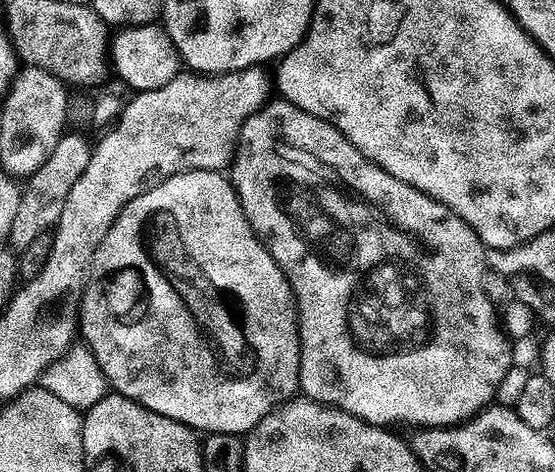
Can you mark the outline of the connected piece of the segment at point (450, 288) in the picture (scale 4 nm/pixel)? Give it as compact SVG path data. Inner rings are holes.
M283 98L273 99L271 102L265 104L263 108L258 109L254 114L250 114L250 118L244 120L244 125L240 131L240 138L236 145L236 155L230 165L230 179L232 185L236 188L240 205L246 214L246 218L250 222L250 226L254 230L254 234L264 243L264 249L272 255L274 262L280 267L282 274L288 280L289 286L292 287L292 295L296 297L296 315L300 325L299 391L303 393L307 399L316 400L320 404L328 404L331 408L346 410L358 418L362 418L367 424L379 424L381 426L416 424L415 427L417 429L447 428L449 426L462 424L466 420L471 420L472 417L479 414L479 412L484 411L485 408L489 407L489 405L495 401L498 382L502 382L502 378L506 378L506 370L510 370L513 365L512 345L502 327L501 321L498 319L497 305L492 304L490 298L486 298L486 290L482 290L482 274L486 267L486 249L484 243L478 238L478 234L474 234L474 230L469 224L462 222L462 218L455 216L449 208L442 206L434 198L430 198L426 194L414 190L414 186L406 186L406 182L398 182L398 178L394 178L394 174L386 174L386 170L382 170L377 164L370 162L370 158L366 158L362 154L362 150L358 150L351 144L330 122L326 122L322 118L318 118L298 106L294 106L290 101Z

